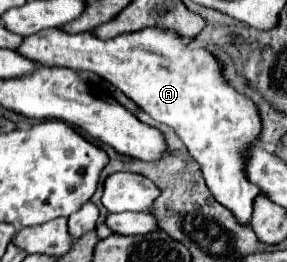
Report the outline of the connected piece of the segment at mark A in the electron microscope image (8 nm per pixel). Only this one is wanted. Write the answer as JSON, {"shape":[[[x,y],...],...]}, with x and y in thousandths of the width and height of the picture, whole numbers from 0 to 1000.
{"shape":[[[146,111],[139,126],[98,134],[77,149],[77,164],[56,179],[56,202],[77,218],[167,256],[230,256],[251,271],[314,271],[348,286],[362,309],[411,332],[439,370],[453,370],[495,424],[509,424],[530,454],[592,477],[613,515],[641,538],[662,592],[697,622],[697,645],[711,660],[711,691],[739,737],[739,752],[808,805],[822,844],[836,859],[864,859],[878,828],[878,782],[892,744],[906,737],[892,706],[864,706],[864,683],[850,676],[850,569],[878,546],[892,546],[892,523],[906,508],[906,447],[892,424],[892,401],[864,385],[857,370],[829,363],[774,294],[760,233],[718,195],[718,179],[683,172],[669,156],[669,187],[634,164],[634,141],[613,141],[613,126],[571,126],[571,111],[495,111],[488,126],[432,126],[418,141],[355,156],[328,141],[321,126],[272,126],[237,134],[209,111]]]}

